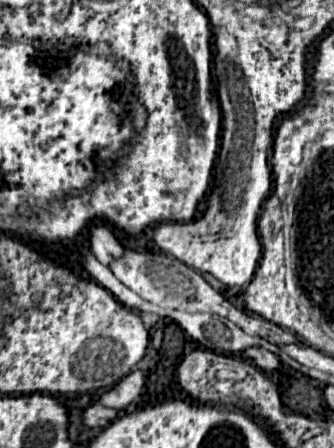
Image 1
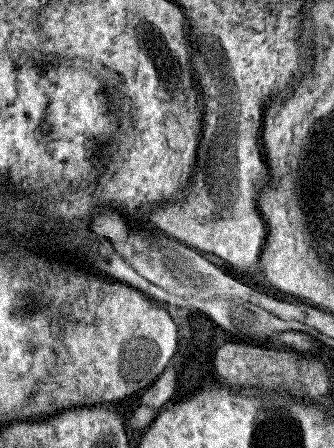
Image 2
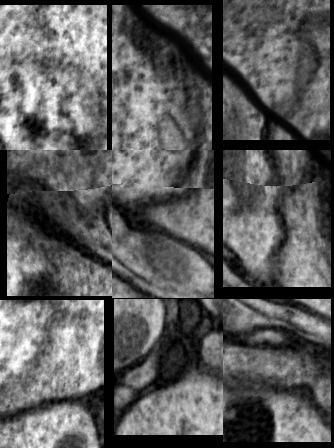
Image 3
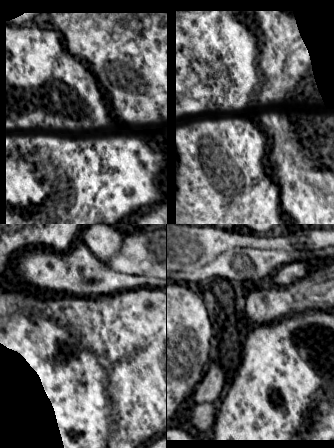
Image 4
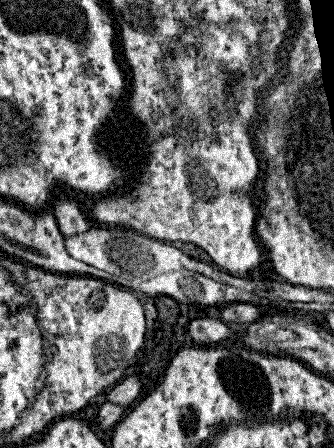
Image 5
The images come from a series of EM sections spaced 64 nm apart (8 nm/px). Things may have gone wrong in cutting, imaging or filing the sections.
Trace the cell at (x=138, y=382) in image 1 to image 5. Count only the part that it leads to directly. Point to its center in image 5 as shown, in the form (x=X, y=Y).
(x=125, y=394)

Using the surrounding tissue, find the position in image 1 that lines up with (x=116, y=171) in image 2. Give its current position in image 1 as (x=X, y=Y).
(x=108, y=177)

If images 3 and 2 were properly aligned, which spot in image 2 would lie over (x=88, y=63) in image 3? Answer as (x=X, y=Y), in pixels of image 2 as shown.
(x=88, y=65)

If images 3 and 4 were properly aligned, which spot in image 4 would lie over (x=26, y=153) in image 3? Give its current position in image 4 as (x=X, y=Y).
(x=16, y=231)

